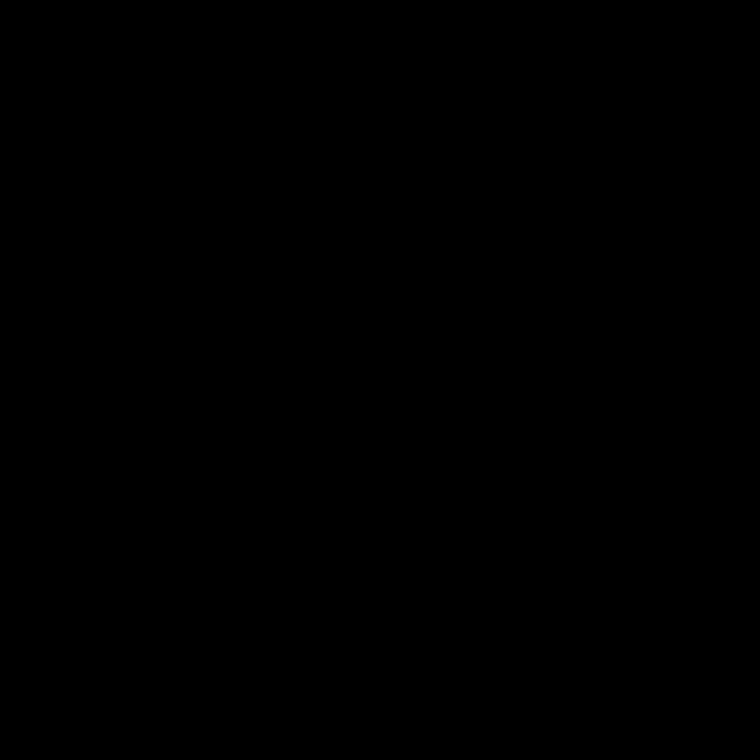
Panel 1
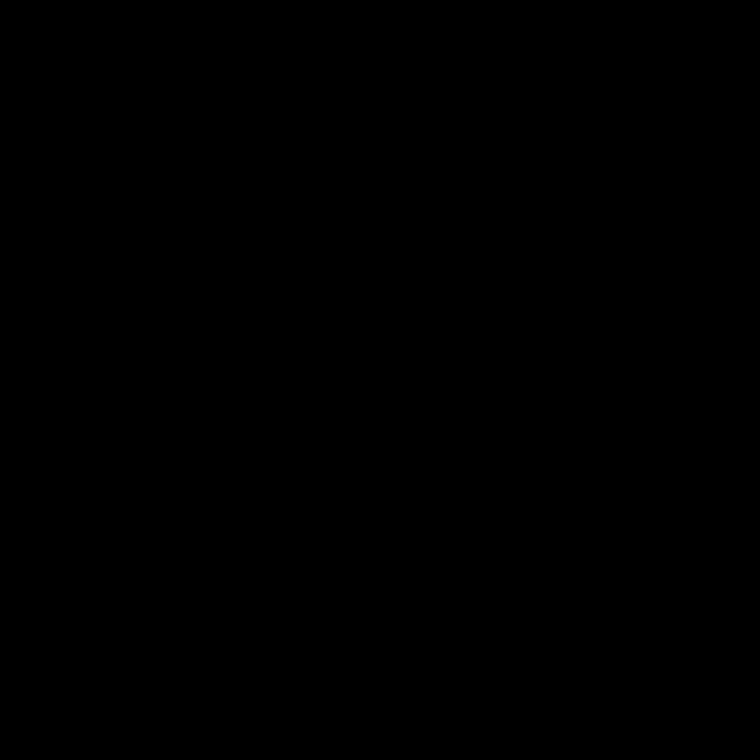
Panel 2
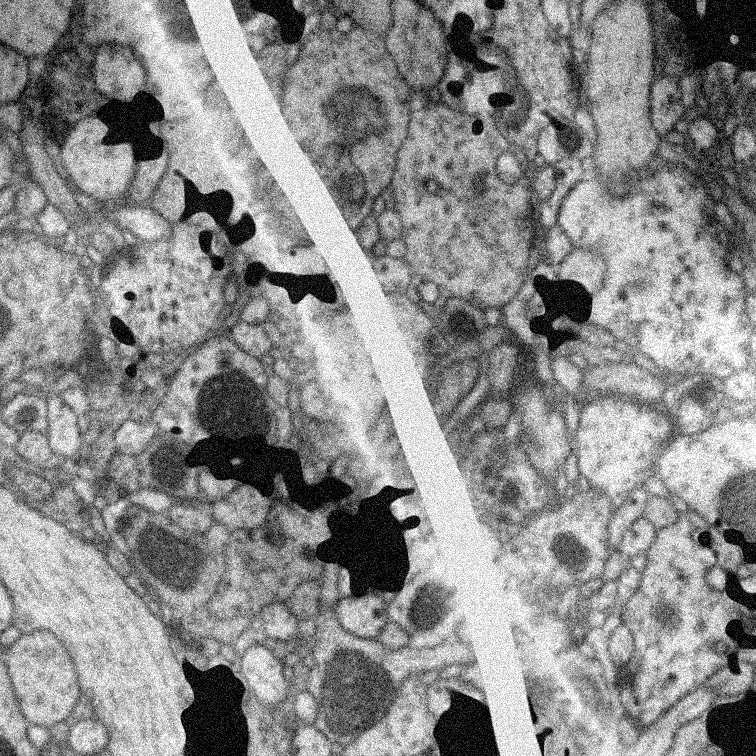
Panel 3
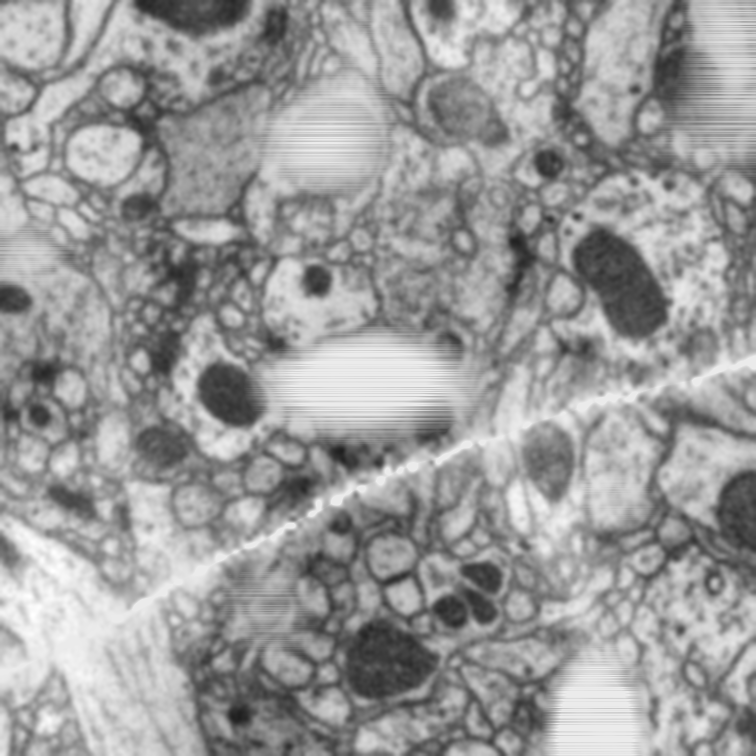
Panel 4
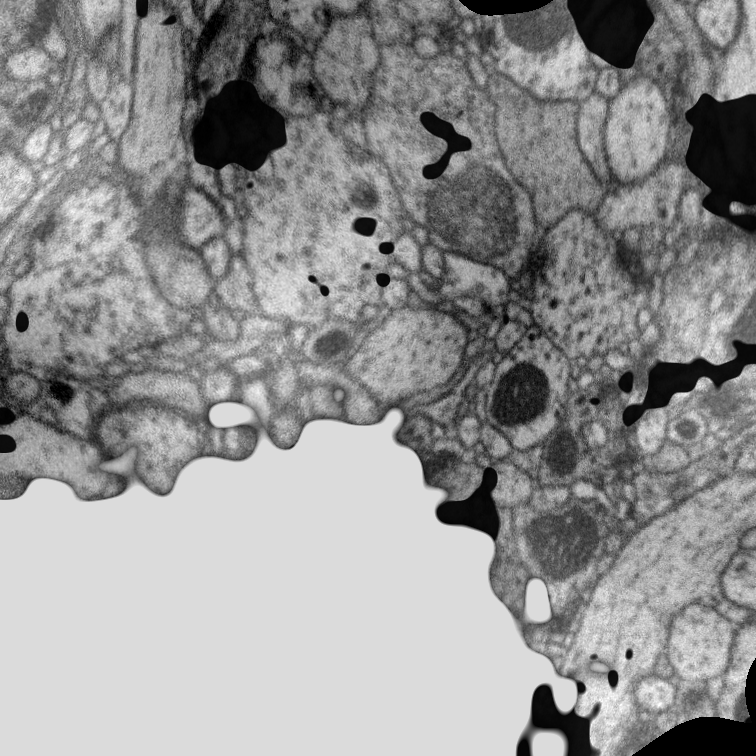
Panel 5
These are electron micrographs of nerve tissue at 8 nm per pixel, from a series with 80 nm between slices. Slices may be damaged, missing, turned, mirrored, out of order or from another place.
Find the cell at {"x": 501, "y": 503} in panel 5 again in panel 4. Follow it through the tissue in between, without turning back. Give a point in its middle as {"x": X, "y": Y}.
{"x": 264, "y": 475}

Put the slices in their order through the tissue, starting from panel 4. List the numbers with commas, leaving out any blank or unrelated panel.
4, 3, 5

